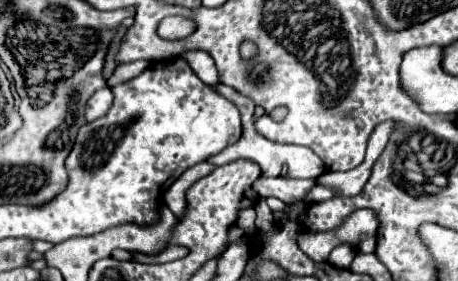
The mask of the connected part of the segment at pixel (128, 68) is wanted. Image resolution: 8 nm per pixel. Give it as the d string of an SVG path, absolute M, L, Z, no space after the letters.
M133 61L133 63L121 63L117 69L115 69L115 73L111 75L111 79L107 81L107 85L109 87L115 87L115 85L119 85L119 83L125 83L125 81L131 81L131 79L135 79L137 75L141 75L145 69L149 67L149 61Z

